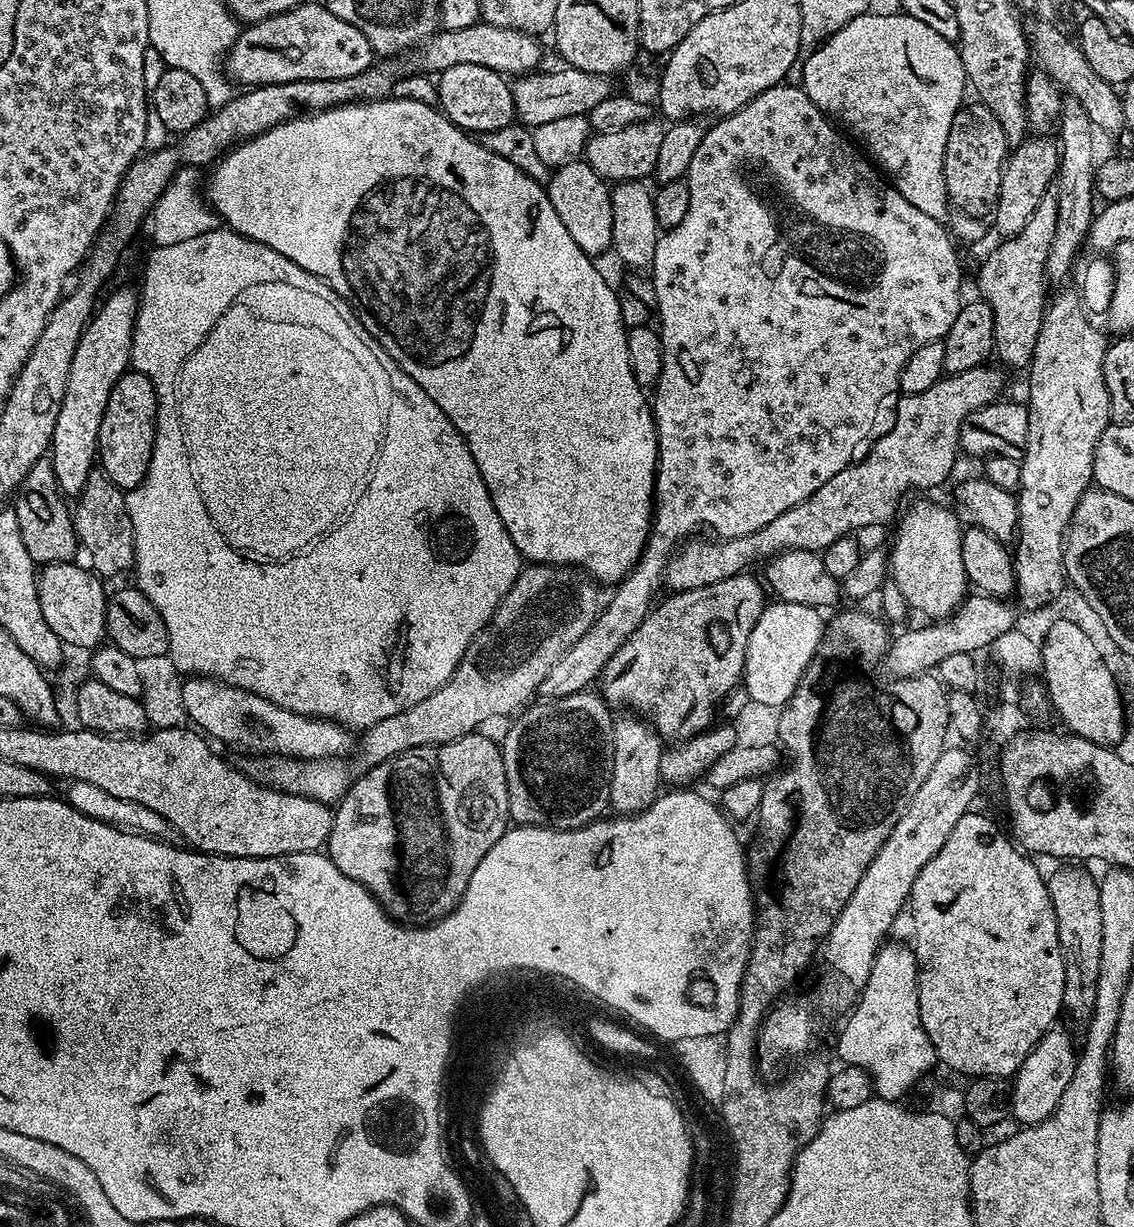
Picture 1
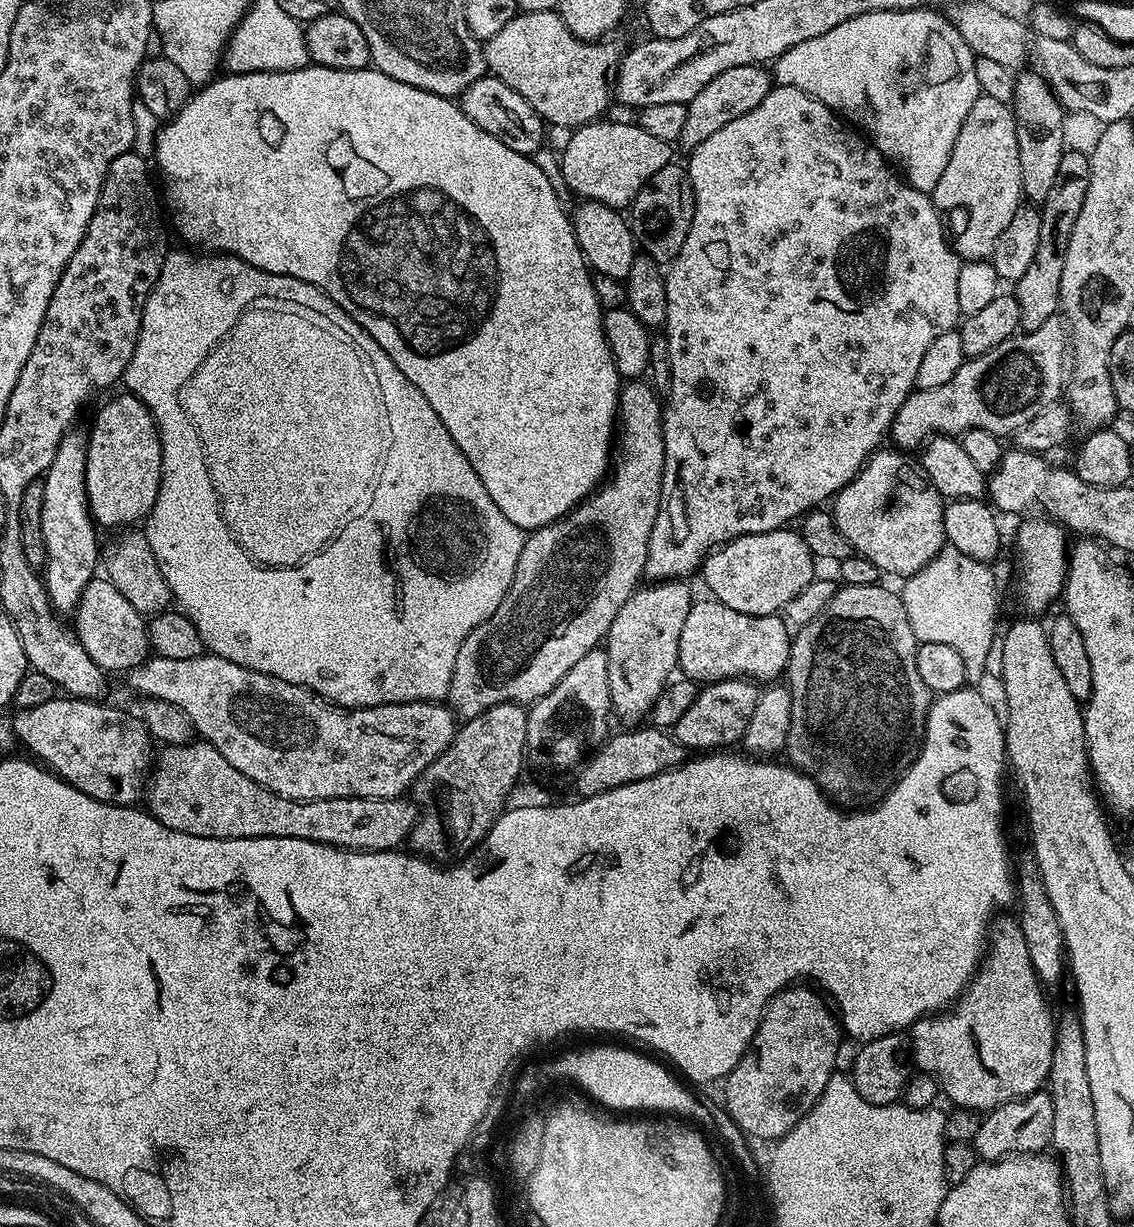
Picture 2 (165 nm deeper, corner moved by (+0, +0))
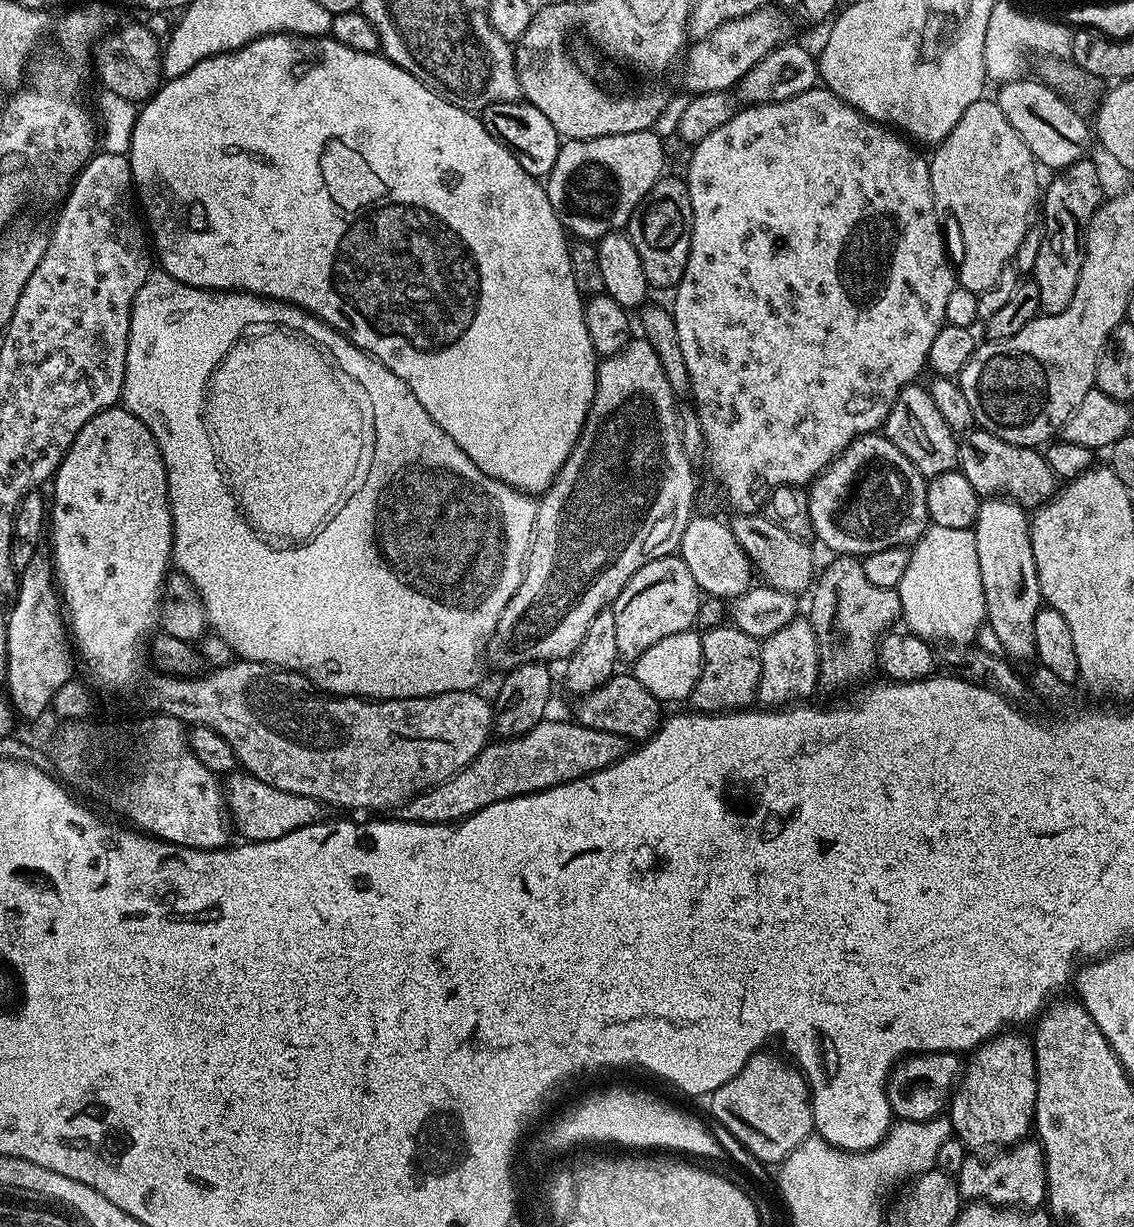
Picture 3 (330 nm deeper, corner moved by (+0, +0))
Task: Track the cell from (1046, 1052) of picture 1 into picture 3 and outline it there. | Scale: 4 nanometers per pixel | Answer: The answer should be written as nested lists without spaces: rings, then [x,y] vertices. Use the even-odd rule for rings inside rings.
[[[1025,1138],[1018,1144],[1013,1144],[1001,1156],[992,1156],[988,1164],[979,1160],[979,1155],[970,1154],[966,1162],[962,1162],[962,1170],[955,1173],[955,1181],[960,1195],[968,1202],[983,1202],[997,1206],[1019,1206],[1024,1210],[1036,1210],[1045,1203],[1048,1195],[1048,1179],[1046,1178],[1046,1162],[1044,1161],[1044,1150],[1035,1139]]]

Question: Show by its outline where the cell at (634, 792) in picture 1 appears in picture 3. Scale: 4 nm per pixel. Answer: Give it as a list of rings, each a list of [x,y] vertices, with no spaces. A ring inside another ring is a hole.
[[[679,555],[663,556],[654,562],[646,562],[630,582],[618,594],[615,604],[611,605],[616,624],[618,650],[621,657],[633,662],[659,639],[691,629],[697,623],[702,601],[698,582],[690,574],[690,566]]]

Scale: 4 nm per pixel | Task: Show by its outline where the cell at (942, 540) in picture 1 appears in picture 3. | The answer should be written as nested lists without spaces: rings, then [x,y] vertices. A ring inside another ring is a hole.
[[[884,434],[860,436],[850,442],[850,446],[846,446],[846,450],[842,450],[842,454],[812,481],[807,493],[808,522],[812,525],[815,539],[820,539],[826,547],[833,548],[833,553],[836,554],[863,558],[878,550],[912,546],[930,524],[926,506],[926,477]]]

